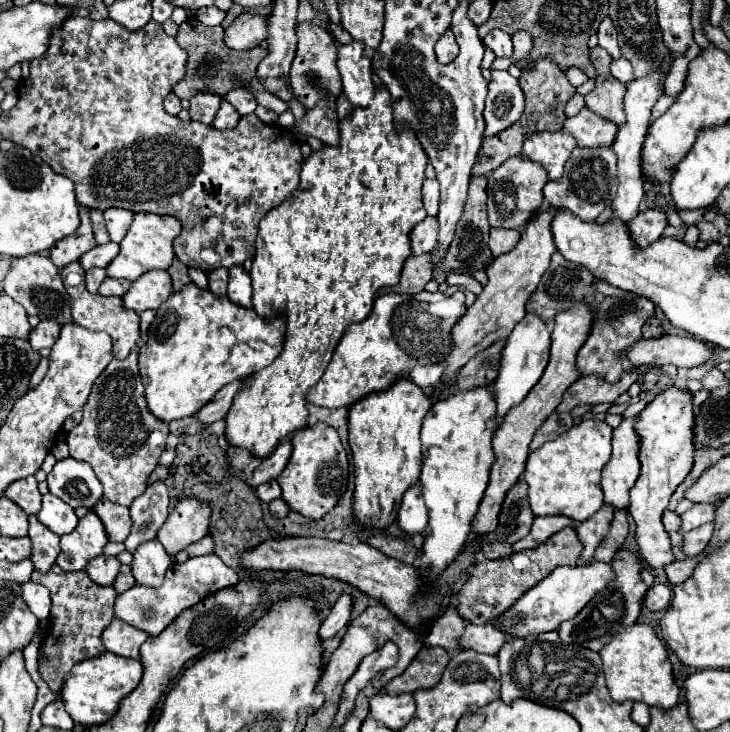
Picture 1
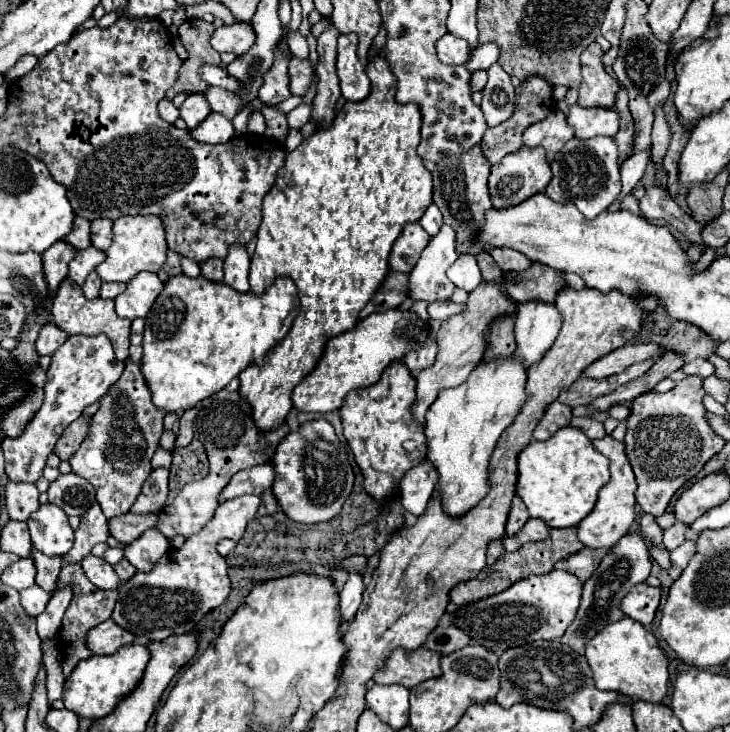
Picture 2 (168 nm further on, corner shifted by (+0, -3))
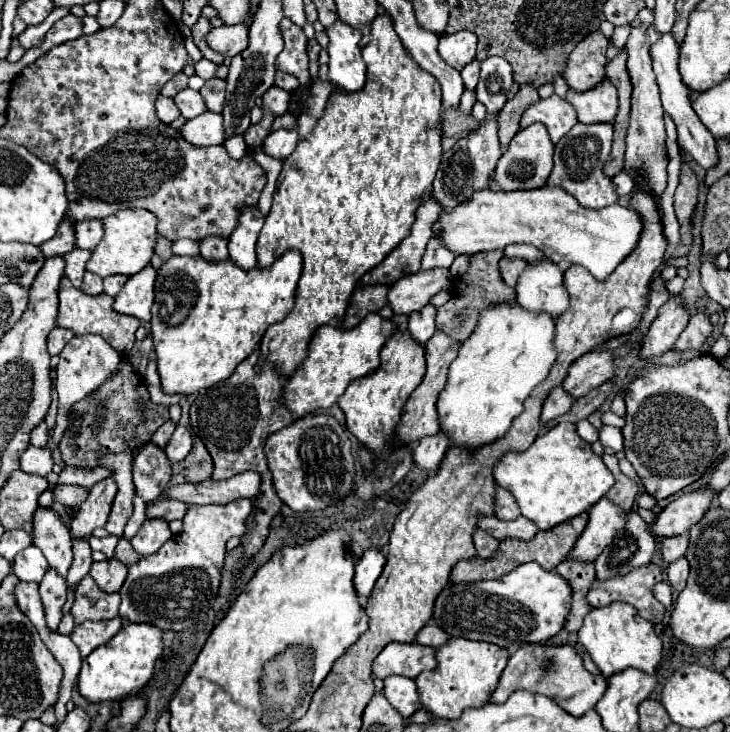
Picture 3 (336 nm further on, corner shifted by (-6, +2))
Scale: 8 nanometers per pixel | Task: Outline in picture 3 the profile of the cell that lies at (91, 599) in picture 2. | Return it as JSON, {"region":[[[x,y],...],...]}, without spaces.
{"region":[[[90,575],[82,579],[76,587],[76,599],[70,609],[74,617],[74,625],[82,625],[84,621],[102,621],[118,615],[120,595],[102,591]]]}

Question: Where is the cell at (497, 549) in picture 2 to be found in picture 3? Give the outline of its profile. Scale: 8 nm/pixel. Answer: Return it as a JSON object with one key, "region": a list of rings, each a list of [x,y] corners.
{"region":[[[478,529],[478,531],[474,533],[474,545],[476,545],[478,557],[482,557],[482,559],[492,557],[494,551],[498,549],[498,541],[496,541],[490,533],[486,533],[486,531],[482,531],[482,529]]]}

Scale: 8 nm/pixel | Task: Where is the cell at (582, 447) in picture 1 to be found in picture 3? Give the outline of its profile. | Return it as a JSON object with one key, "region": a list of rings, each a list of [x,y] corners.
{"region":[[[558,423],[540,435],[526,451],[510,451],[494,467],[496,483],[516,497],[524,517],[532,519],[538,529],[550,529],[588,511],[614,485],[610,469],[584,439],[576,433],[576,425]]]}

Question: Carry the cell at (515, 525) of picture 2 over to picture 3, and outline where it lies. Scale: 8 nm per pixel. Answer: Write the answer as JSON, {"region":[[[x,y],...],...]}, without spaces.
{"region":[[[502,487],[496,489],[496,517],[502,521],[514,521],[520,517],[520,507],[514,501],[514,495]]]}

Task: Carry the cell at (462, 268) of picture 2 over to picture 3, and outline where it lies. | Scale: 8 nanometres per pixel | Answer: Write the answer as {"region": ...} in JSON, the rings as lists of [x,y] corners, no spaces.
{"region":[[[458,255],[450,265],[450,273],[452,277],[462,277],[468,271],[468,267],[470,267],[470,255]]]}

